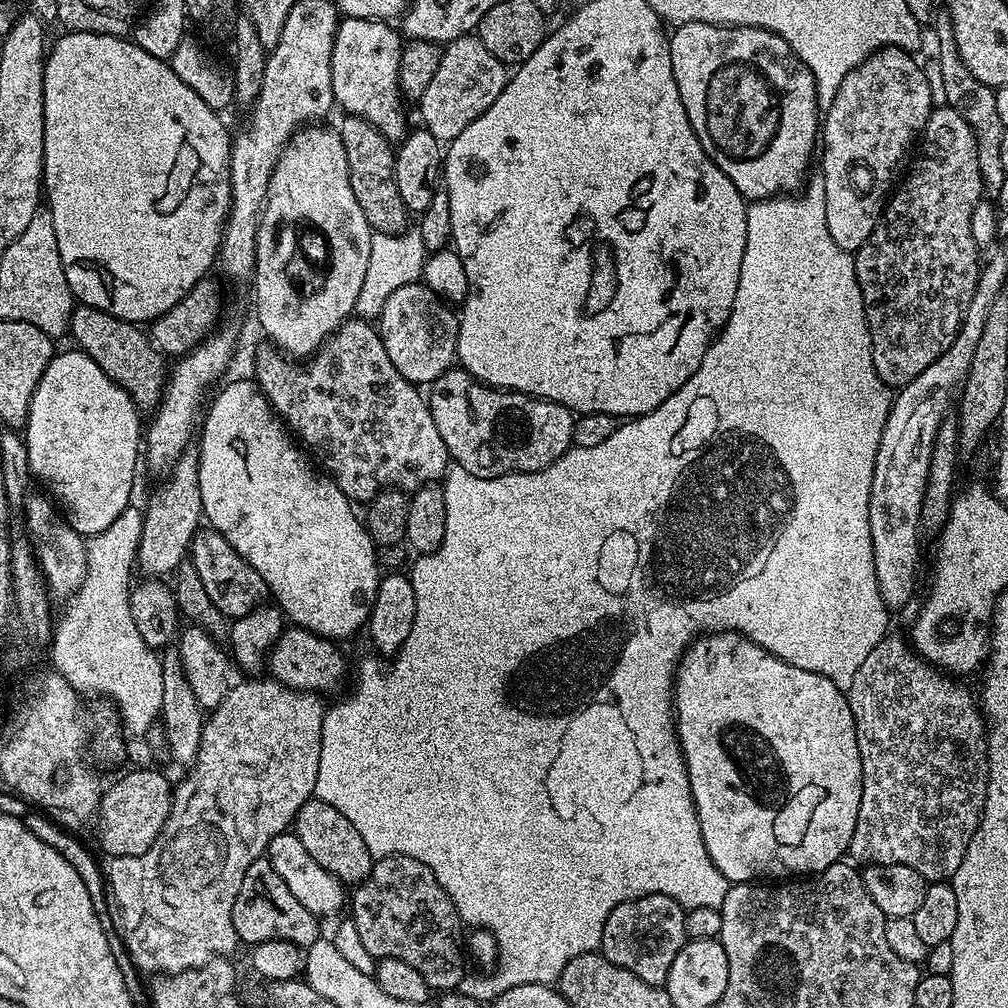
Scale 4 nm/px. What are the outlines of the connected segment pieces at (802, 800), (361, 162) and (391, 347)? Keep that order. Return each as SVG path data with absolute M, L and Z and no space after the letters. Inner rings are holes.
M710 632L693 640L689 648L684 651L683 660L676 665L676 679L672 690L672 702L676 722L676 737L680 740L680 749L684 755L686 770L690 778L692 801L698 814L698 826L702 830L702 842L706 842L706 854L710 854L714 866L718 866L718 870L722 870L722 874L728 881L732 884L746 884L759 881L761 878L780 878L783 877L780 875L783 874L784 868L786 871L792 872L788 874L815 874L826 870L831 864L837 863L843 857L840 855L843 852L847 853L851 849L854 826L858 822L858 806L862 802L862 758L858 754L856 723L854 722L854 714L850 714L850 706L848 705L848 697L845 689L838 687L834 682L830 682L830 678L826 678L822 674L814 674L810 670L802 670L790 662L782 662L777 656L771 656L762 646L758 646L754 641L746 638L740 632Z
M341 115L338 131L342 138L342 150L346 150L346 162L350 170L350 186L354 190L354 198L358 198L358 206L362 206L362 214L366 214L366 222L372 227L373 233L394 235L402 233L409 227L410 213L398 194L398 182L394 182L394 162L396 153L393 145L370 122L357 116Z
M422 282L404 285L390 294L378 317L378 331L390 362L402 378L417 386L432 385L453 367L459 329L457 313Z

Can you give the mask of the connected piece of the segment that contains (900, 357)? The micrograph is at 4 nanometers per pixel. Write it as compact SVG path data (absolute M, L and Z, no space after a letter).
M936 106L933 107L930 118L924 124L922 139L918 144L918 152L919 148L920 161L913 166L912 173L905 178L904 185L901 188L899 185L891 193L890 199L885 203L884 211L880 213L880 221L874 226L870 238L866 238L866 242L854 254L856 277L858 278L860 293L864 299L864 313L868 319L868 333L872 339L874 370L878 374L878 378L882 378L882 382L892 390L899 390L914 378L918 378L918 374L922 374L922 370L926 370L926 366L930 366L930 362L942 358L944 351L954 342L954 338L960 329L966 306L970 306L970 302L974 298L974 286L978 282L982 267L982 252L981 249L976 247L974 234L970 230L970 214L974 214L974 206L978 206L978 202L985 195L982 170L978 168L978 146L974 138L974 130L970 130L966 118L962 118L962 114L958 114L958 110L947 106L941 106L941 108Z

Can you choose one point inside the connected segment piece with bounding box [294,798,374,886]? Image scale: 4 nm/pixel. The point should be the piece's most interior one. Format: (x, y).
(330, 838)

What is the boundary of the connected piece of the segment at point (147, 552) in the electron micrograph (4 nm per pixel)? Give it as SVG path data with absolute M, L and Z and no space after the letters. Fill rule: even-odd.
M189 450L182 453L178 462L167 473L164 485L148 500L148 508L143 513L141 542L137 548L135 567L144 571L148 578L168 578L176 567L189 555L192 539L202 524L204 507L198 486L199 455Z

